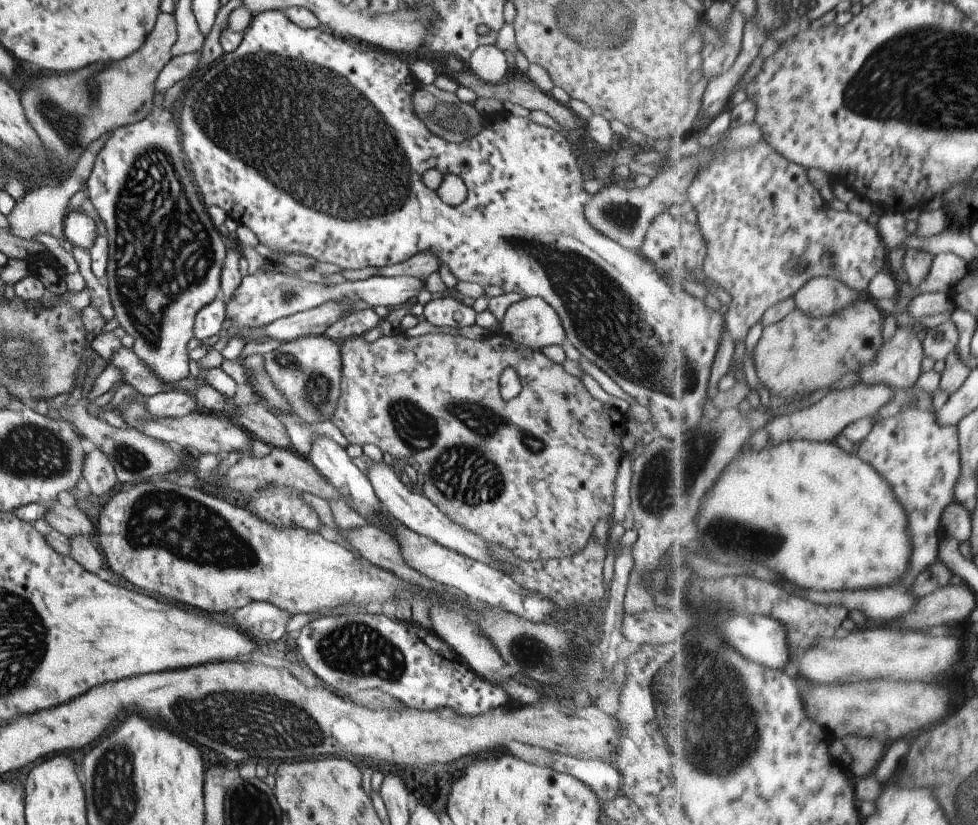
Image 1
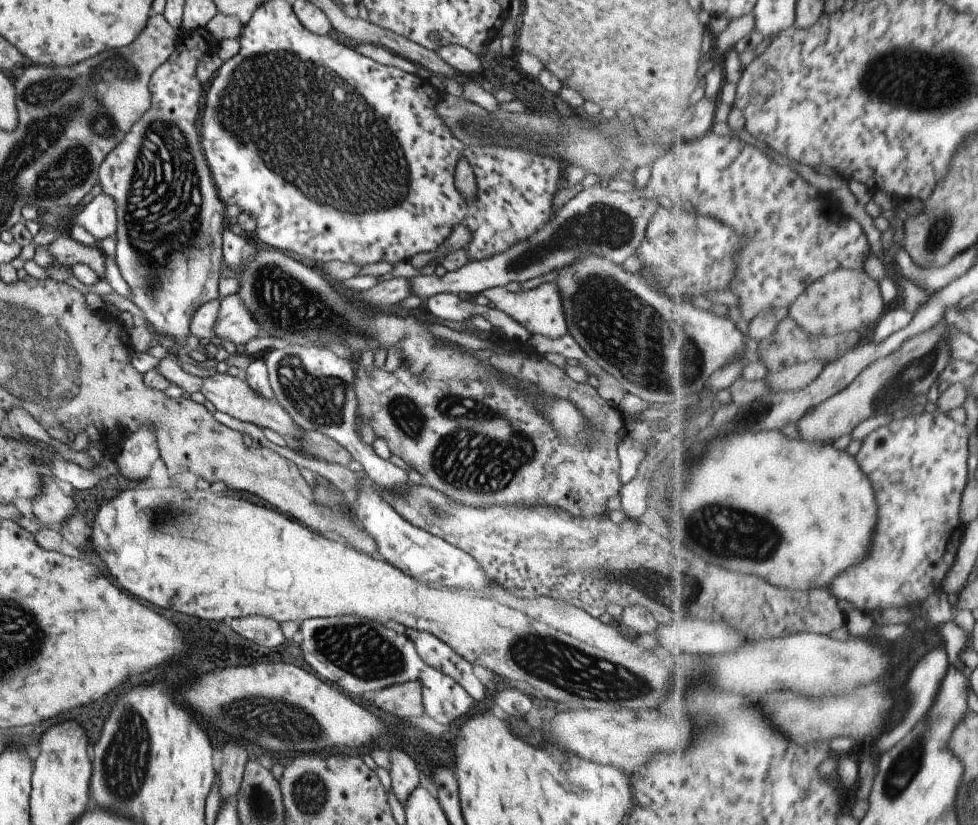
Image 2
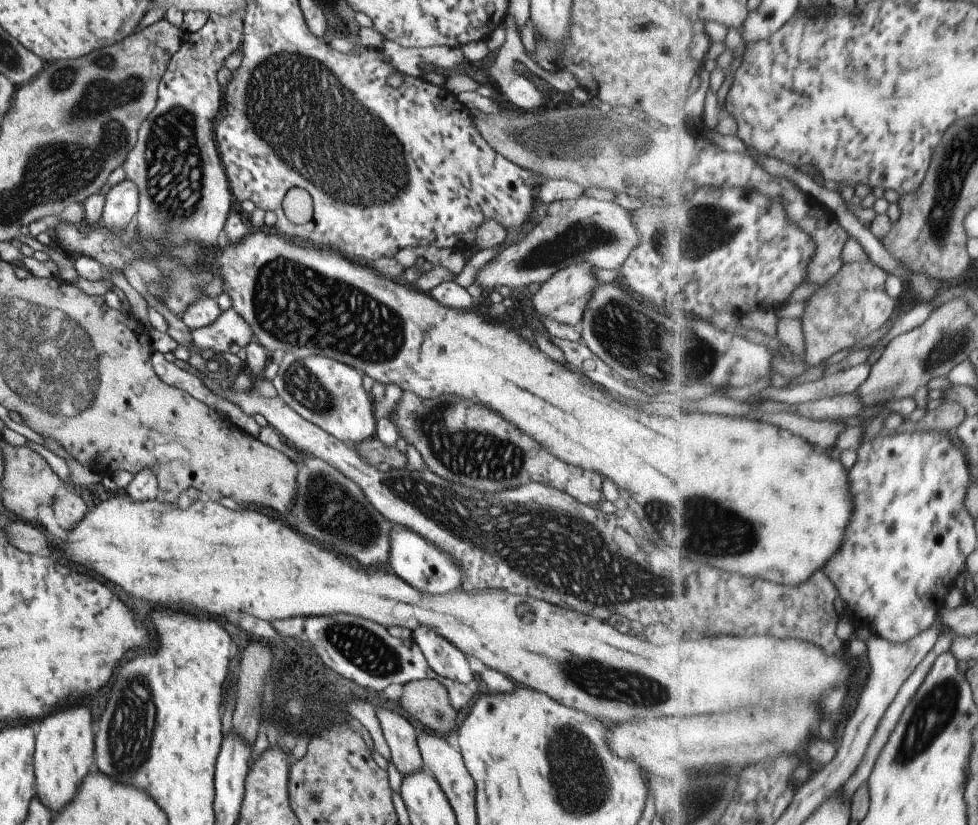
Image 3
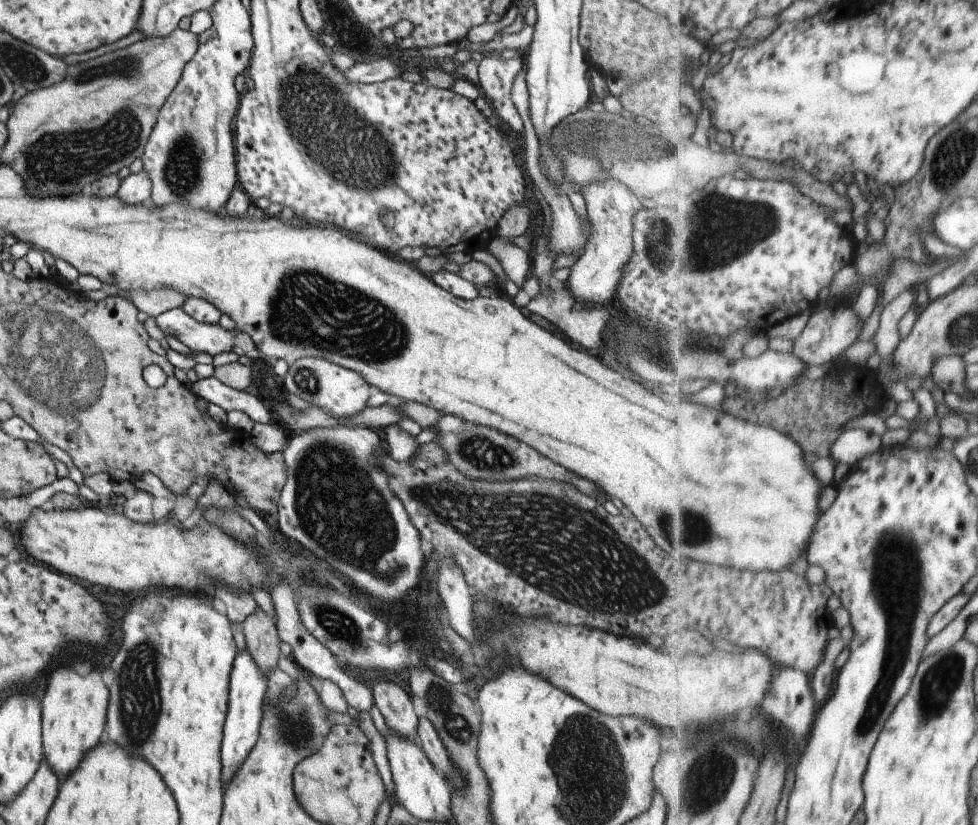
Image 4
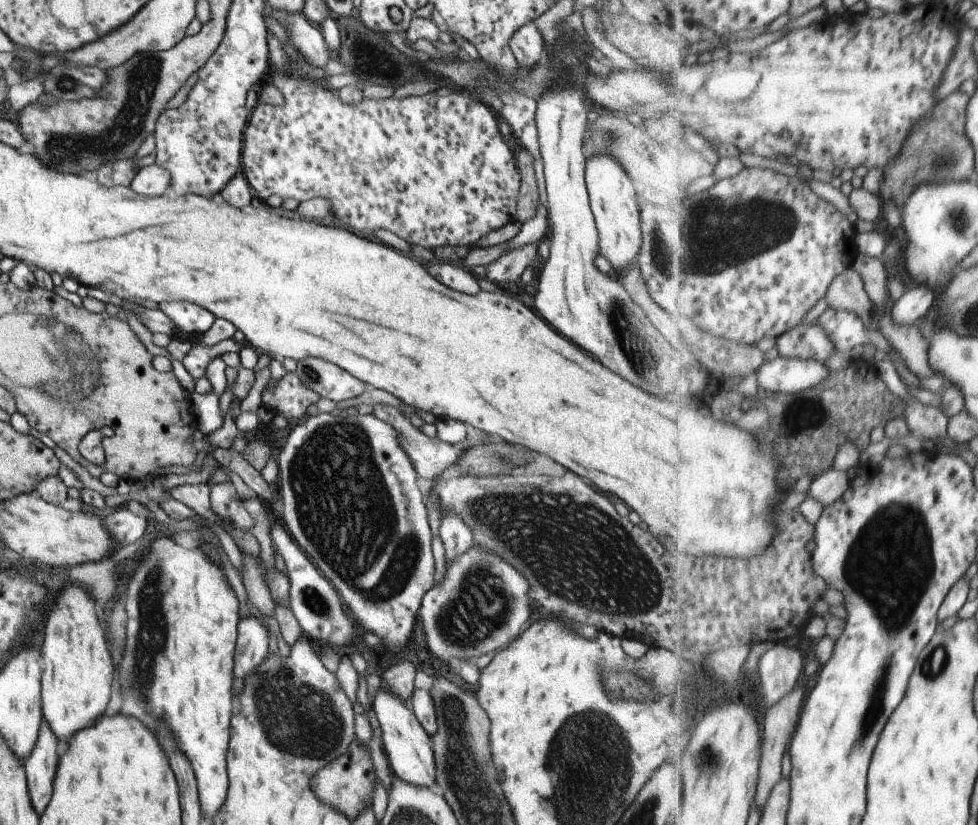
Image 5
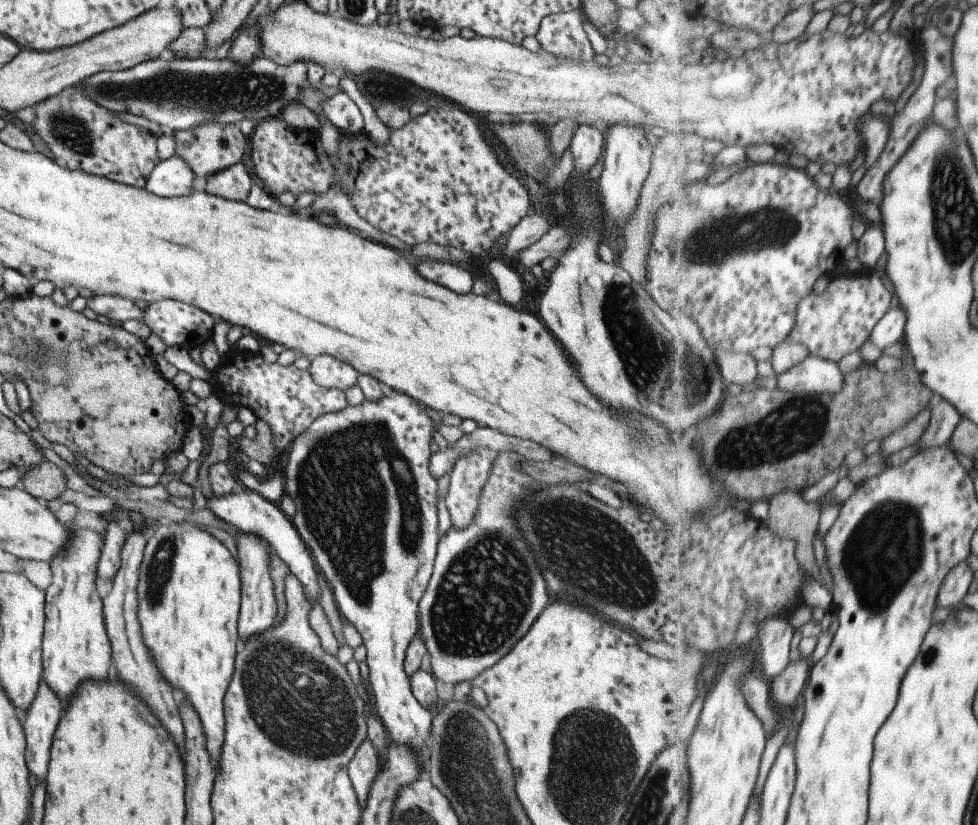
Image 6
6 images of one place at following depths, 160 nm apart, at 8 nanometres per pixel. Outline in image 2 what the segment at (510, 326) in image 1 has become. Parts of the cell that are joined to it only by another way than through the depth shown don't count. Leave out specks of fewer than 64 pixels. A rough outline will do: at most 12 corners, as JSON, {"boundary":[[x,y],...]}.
{"boundary":[[554,281],[482,291],[535,339],[568,334]]}

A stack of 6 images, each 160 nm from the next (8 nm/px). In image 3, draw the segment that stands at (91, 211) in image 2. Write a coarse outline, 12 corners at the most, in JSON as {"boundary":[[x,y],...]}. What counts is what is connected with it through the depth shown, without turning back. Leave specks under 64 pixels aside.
{"boundary":[[124,179],[105,195],[100,224],[120,233],[138,212],[138,186]]}

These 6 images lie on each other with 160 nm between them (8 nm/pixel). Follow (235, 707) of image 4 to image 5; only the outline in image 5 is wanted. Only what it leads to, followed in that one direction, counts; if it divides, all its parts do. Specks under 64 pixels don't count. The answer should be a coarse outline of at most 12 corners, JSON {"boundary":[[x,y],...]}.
{"boundary":[[259,618],[239,619],[234,698],[245,676],[267,657],[271,630]]}

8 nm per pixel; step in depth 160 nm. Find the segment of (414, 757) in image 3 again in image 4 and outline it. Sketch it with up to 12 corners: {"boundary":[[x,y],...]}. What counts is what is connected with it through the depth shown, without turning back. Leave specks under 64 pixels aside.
{"boundary":[[381,680],[373,701],[385,723],[414,740],[419,718],[412,696]]}

